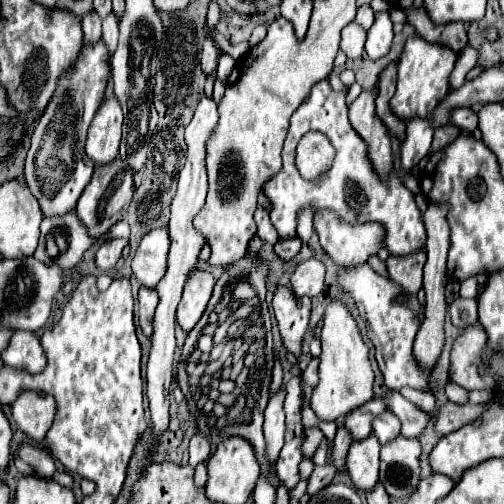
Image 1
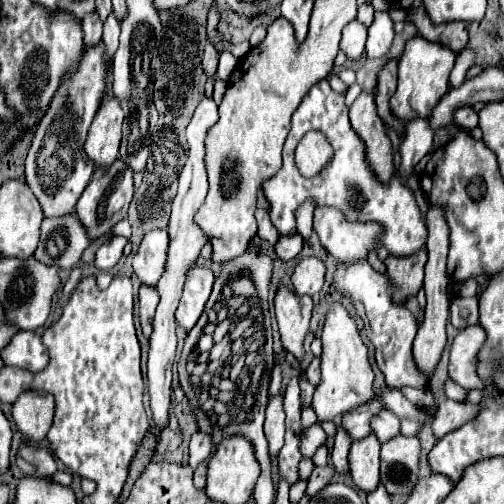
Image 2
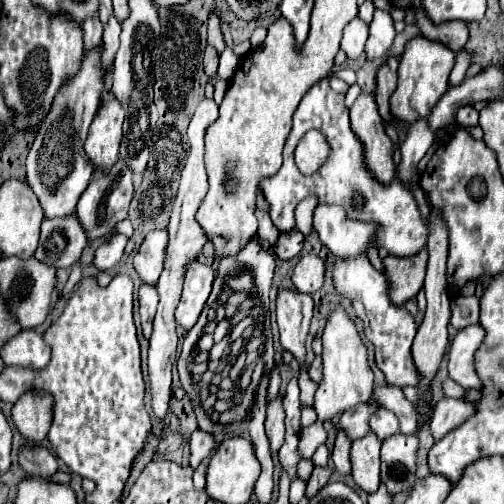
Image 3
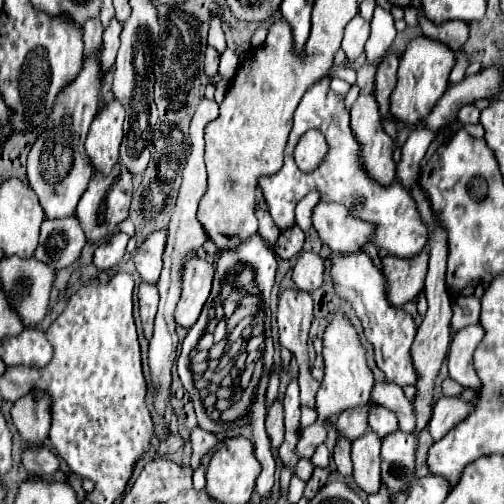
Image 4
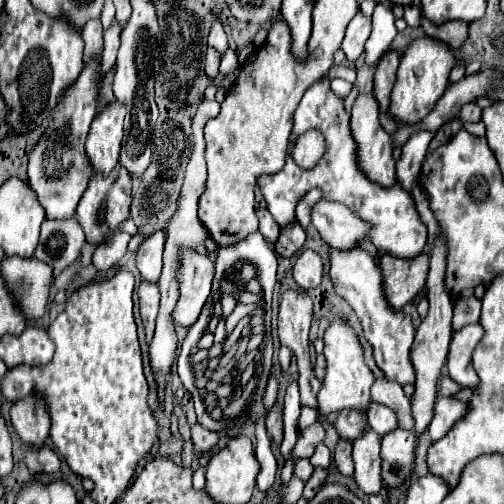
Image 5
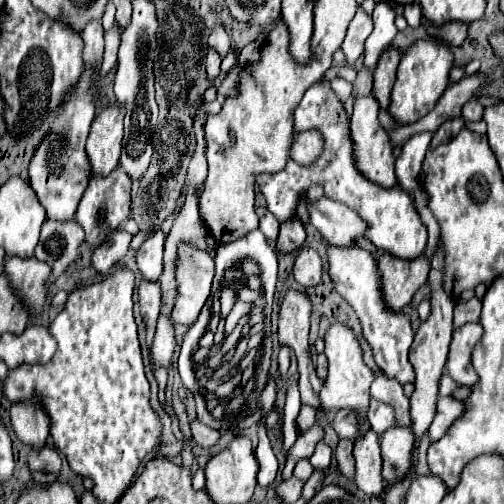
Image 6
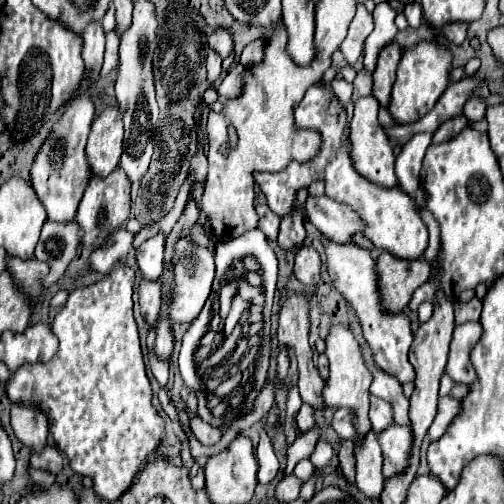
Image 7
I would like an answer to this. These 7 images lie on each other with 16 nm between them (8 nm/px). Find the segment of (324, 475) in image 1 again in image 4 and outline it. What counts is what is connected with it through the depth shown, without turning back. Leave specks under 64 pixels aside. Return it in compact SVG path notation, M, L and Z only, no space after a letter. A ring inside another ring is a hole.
M314 468L314 474L312 478L306 482L306 488L304 488L304 498L312 498L320 486L326 484L328 480L328 474L330 474L330 468Z

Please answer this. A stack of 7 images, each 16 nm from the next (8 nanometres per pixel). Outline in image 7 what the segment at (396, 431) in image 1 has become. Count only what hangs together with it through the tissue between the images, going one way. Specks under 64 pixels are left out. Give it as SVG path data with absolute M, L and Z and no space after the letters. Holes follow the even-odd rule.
M372 396L370 398L370 422L372 422L372 430L378 434L384 428L388 428L390 424L394 424L392 420L392 408L386 400Z

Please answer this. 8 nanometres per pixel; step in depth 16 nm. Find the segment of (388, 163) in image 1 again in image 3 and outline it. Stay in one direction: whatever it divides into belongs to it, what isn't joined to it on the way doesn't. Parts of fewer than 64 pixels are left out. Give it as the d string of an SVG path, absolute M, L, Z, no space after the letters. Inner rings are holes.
M360 94L350 108L350 124L364 148L364 164L368 172L380 182L390 184L396 176L392 160L392 140L382 126L374 94Z

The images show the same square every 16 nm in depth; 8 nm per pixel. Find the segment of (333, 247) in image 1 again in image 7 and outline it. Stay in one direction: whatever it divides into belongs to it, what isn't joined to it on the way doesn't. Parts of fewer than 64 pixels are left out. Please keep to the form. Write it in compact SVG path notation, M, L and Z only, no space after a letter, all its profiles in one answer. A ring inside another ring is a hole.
M308 196L306 200L308 220L330 240L350 242L352 234L362 232L364 224L348 206L330 200L328 196Z

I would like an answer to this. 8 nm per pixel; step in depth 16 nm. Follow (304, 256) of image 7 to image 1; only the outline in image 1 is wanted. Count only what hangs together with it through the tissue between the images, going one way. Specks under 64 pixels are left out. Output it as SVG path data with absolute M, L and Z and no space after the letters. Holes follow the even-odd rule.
M316 258L302 260L292 274L292 288L296 296L316 296L324 286L324 264Z

